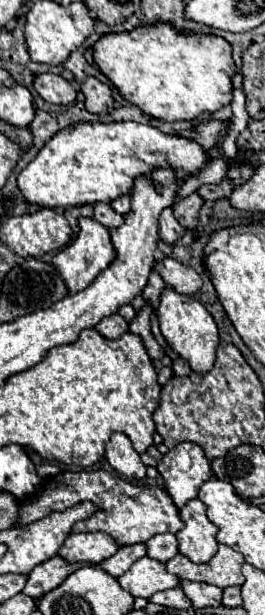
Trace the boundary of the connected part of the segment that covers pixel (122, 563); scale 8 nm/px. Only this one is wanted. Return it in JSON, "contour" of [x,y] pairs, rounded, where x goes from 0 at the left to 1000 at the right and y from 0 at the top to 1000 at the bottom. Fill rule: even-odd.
{"contour":[[[521,883],[521,886],[475,886],[475,889],[453,889],[445,899],[430,899],[415,909],[400,909],[377,922],[392,928],[408,928],[423,938],[453,938],[460,932],[475,932],[506,912],[521,912],[528,906],[543,906],[558,896],[551,896],[551,886],[543,883]]]}

